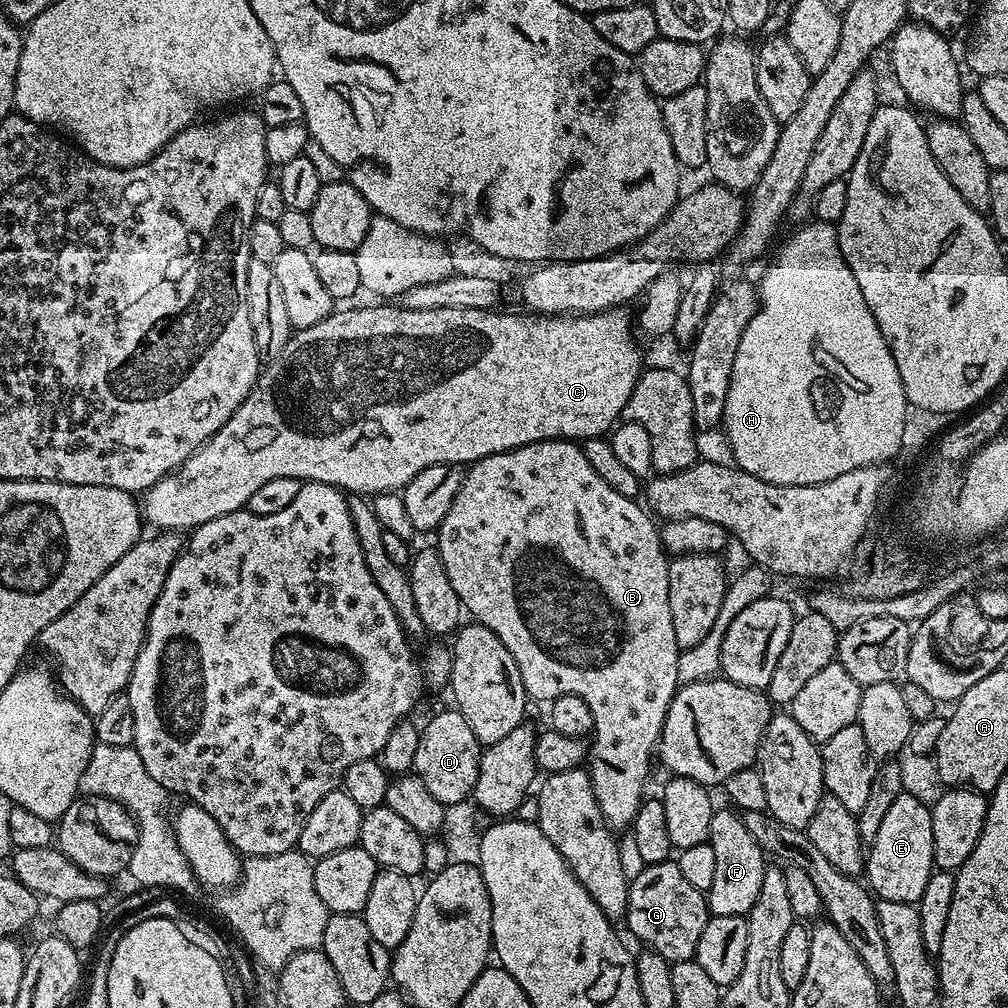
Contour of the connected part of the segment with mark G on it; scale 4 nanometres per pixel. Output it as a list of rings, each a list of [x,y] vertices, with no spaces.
[[[671,860],[645,864],[638,878],[628,886],[628,928],[651,951],[669,962],[695,957],[698,937],[706,927],[710,913],[705,893],[686,882],[682,870]]]

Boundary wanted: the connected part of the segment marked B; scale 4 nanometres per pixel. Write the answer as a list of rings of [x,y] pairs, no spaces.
[[[565,439],[539,440],[509,452],[490,454],[471,465],[464,472],[464,482],[434,536],[434,547],[440,553],[442,566],[446,566],[446,578],[450,578],[450,586],[454,586],[454,594],[458,594],[463,611],[467,615],[469,612],[472,615],[469,617],[475,623],[485,624],[500,639],[502,646],[510,650],[520,671],[525,693],[531,699],[533,696],[545,702],[557,700],[560,696],[577,696],[586,702],[586,706],[590,706],[594,714],[592,732],[596,741],[591,741],[586,771],[592,778],[598,810],[602,810],[602,818],[613,830],[627,829],[642,803],[648,767],[652,760],[654,764],[654,753],[660,742],[660,732],[664,729],[664,719],[678,687],[678,660],[682,651],[674,638],[674,618],[670,618],[670,560],[660,542],[660,528],[655,524],[657,521],[636,503],[633,497],[610,490],[610,486],[606,486],[606,482],[594,474],[594,466],[586,462],[586,454],[579,443]]]

